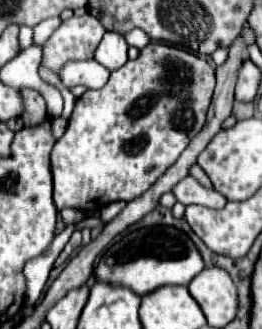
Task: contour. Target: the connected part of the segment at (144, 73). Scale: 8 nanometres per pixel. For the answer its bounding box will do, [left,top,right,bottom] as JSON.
[51,41,215,213]

